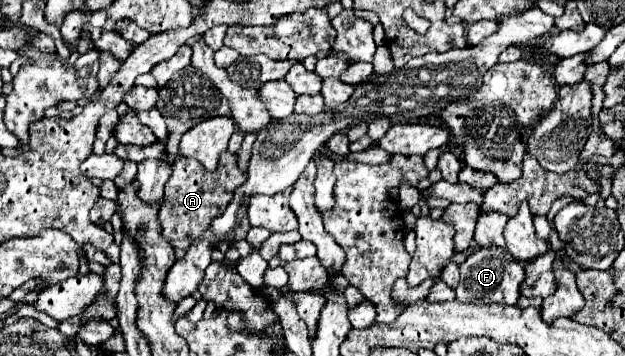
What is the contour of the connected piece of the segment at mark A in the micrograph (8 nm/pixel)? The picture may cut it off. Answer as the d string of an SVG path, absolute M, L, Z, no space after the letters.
M224 151L224 155L220 155L218 169L212 173L204 171L204 167L196 163L196 159L178 157L172 165L172 175L164 187L164 207L160 207L158 213L164 239L174 249L186 251L196 239L200 239L200 235L204 235L212 219L224 213L224 207L232 201L234 189L240 187L244 179L246 179L246 171L238 167L238 157L234 153Z

